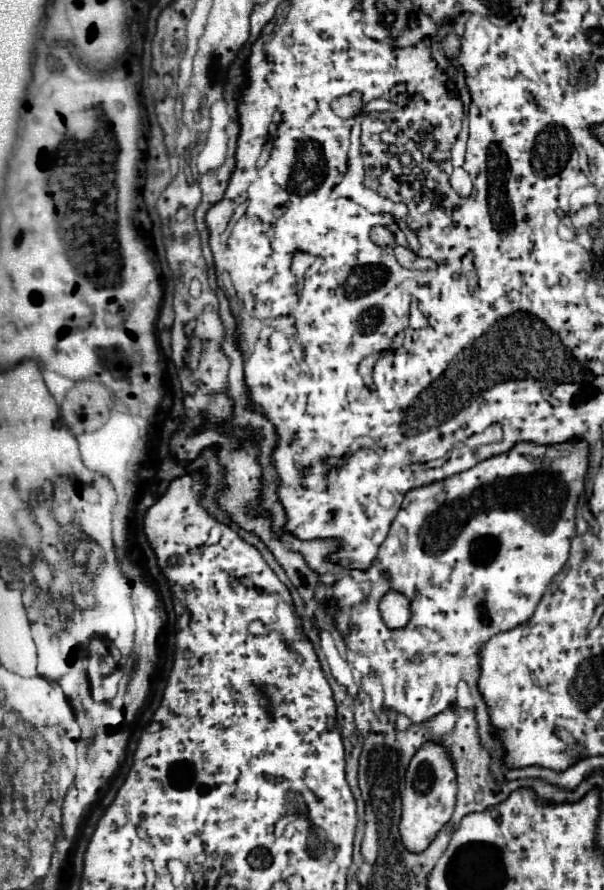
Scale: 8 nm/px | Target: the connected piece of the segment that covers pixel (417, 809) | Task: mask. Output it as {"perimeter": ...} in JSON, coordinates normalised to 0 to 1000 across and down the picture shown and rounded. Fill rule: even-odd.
{"perimeter":[[[704,834],[680,852],[671,872],[671,883],[674,885],[667,892],[667,915],[661,928],[664,942],[674,955],[700,957],[720,942],[720,937],[743,924],[753,908],[757,876],[753,876],[753,861],[747,858],[740,840],[733,840],[724,834]]]}

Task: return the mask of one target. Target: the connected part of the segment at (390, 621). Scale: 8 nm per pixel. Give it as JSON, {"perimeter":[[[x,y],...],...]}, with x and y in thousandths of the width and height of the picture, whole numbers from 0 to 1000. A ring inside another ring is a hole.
{"perimeter":[[[647,663],[634,670],[631,679],[631,692],[644,706],[667,706],[677,699],[677,676],[667,667]]]}

